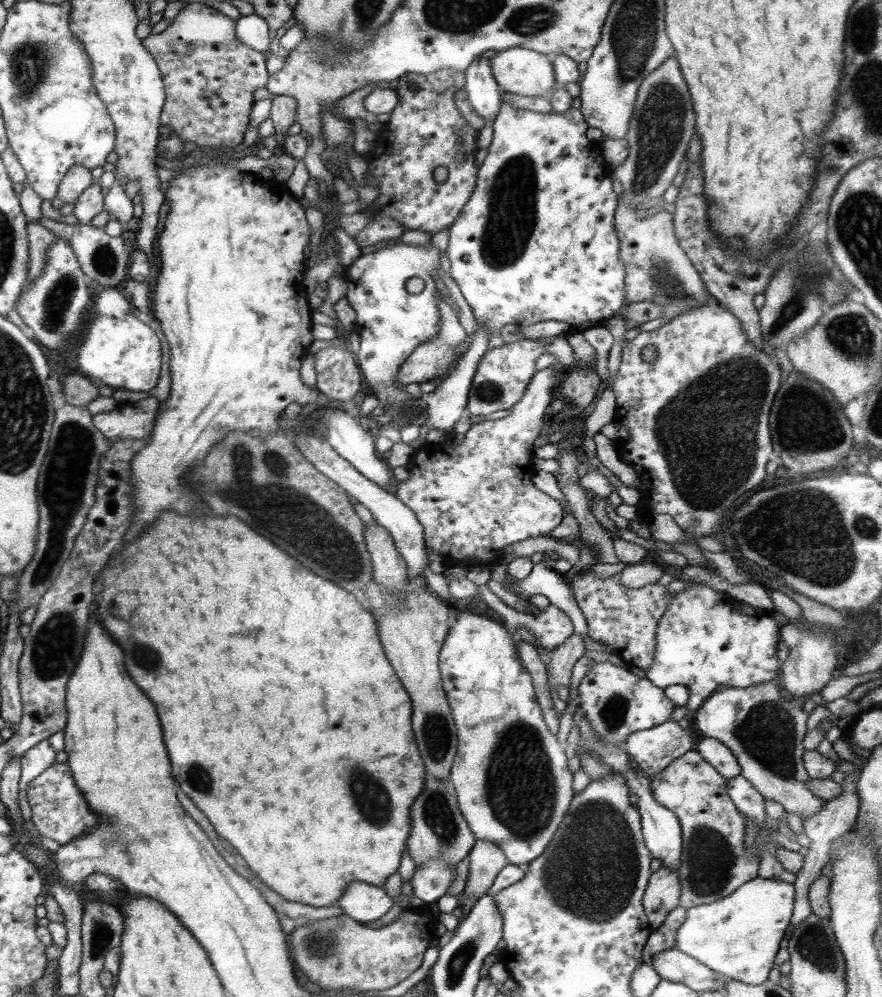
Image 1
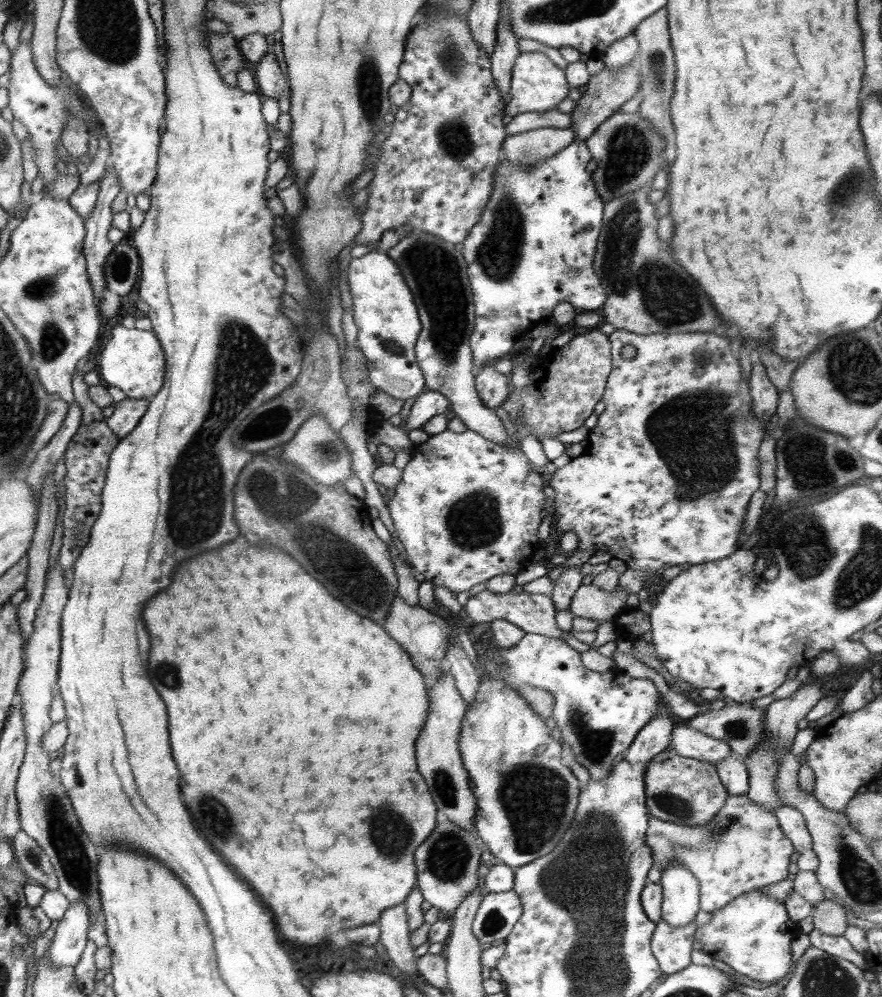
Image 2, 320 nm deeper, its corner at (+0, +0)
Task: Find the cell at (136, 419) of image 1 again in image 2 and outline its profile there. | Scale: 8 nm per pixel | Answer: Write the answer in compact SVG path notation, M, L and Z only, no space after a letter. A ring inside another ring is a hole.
M126 398L117 402L113 414L107 418L108 428L123 439L136 428L148 408L149 401L149 399Z

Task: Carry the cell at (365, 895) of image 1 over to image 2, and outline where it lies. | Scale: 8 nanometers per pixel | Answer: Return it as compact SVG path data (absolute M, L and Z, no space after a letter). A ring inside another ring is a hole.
M404 903L387 908L380 915L380 943L384 945L392 962L408 977L418 976L415 949L410 944L411 930L408 928Z

